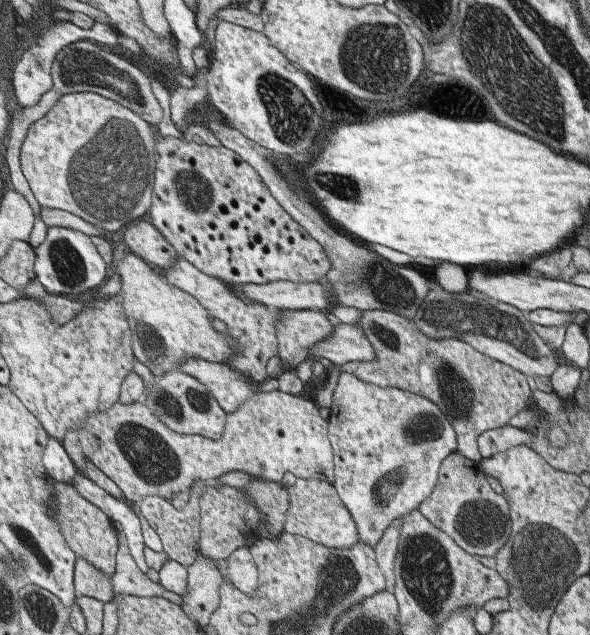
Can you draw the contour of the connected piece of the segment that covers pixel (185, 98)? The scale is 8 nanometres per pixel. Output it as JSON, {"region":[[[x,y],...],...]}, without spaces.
{"region":[[[202,67],[193,77],[195,86],[193,88],[183,88],[182,86],[170,93],[171,119],[183,133],[187,130],[189,122],[183,118],[193,115],[195,106],[208,99],[209,91],[205,76],[209,74],[209,68]]]}

